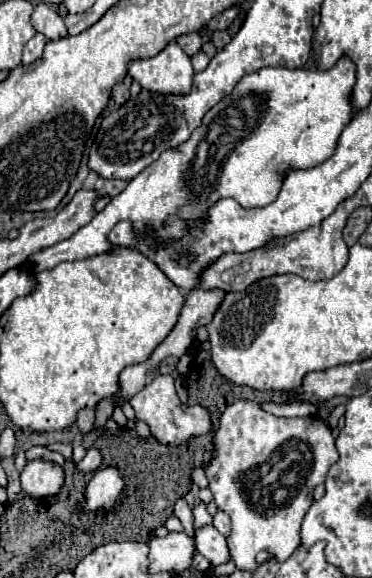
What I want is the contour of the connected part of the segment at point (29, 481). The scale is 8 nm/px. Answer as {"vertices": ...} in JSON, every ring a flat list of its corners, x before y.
{"vertices":[[29,461,21,473,21,487,35,499,47,499,61,491,65,481,63,467,49,461]]}

